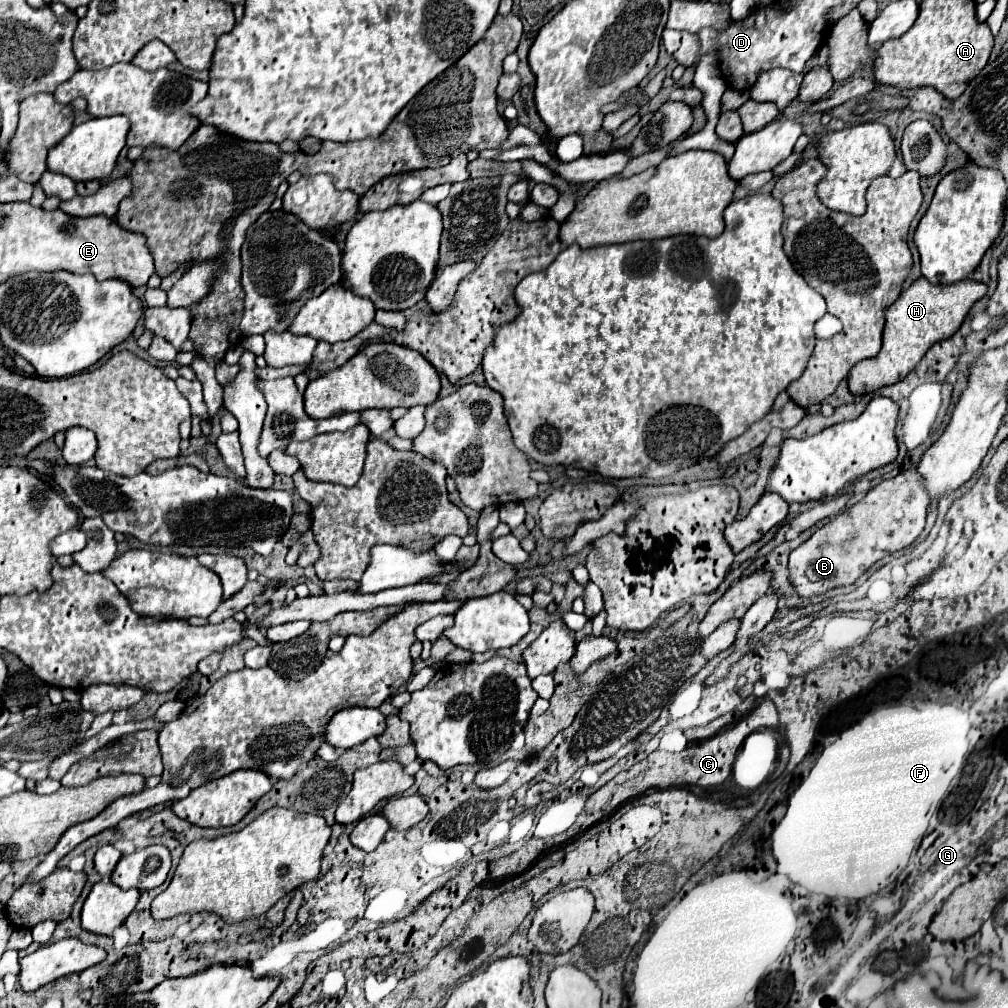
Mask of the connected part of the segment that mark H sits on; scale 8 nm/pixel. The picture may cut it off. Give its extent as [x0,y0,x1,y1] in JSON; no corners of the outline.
[848,276,986,394]

